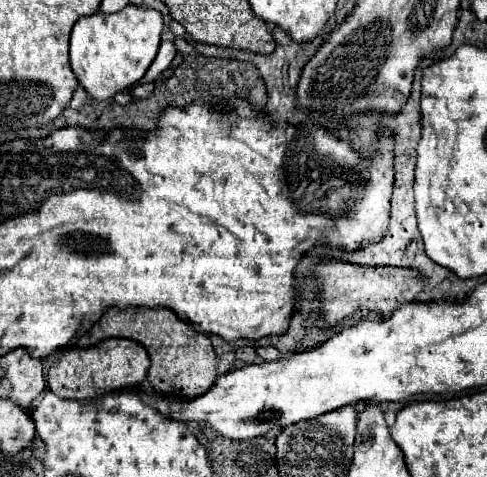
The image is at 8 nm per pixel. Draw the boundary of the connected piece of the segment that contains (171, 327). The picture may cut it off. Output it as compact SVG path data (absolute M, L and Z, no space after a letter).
M109 308L103 318L91 328L91 332L79 340L79 346L85 348L105 340L105 332L107 338L129 338L147 348L153 362L147 380L153 390L161 392L163 396L179 396L183 400L191 400L207 392L217 380L217 356L209 336L195 332L167 308L125 308L123 322L121 310Z

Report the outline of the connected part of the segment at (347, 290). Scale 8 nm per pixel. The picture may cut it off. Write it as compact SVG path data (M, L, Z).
M337 260L317 264L317 276L323 288L319 304L323 308L323 318L329 324L341 322L343 318L351 316L355 308L361 306L377 312L383 320L387 320L401 304L415 300L425 286L425 278L417 276L417 272L413 272L411 268L365 268Z

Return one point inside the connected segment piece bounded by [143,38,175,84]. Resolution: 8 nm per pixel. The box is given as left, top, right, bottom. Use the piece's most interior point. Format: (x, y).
(166, 52)

